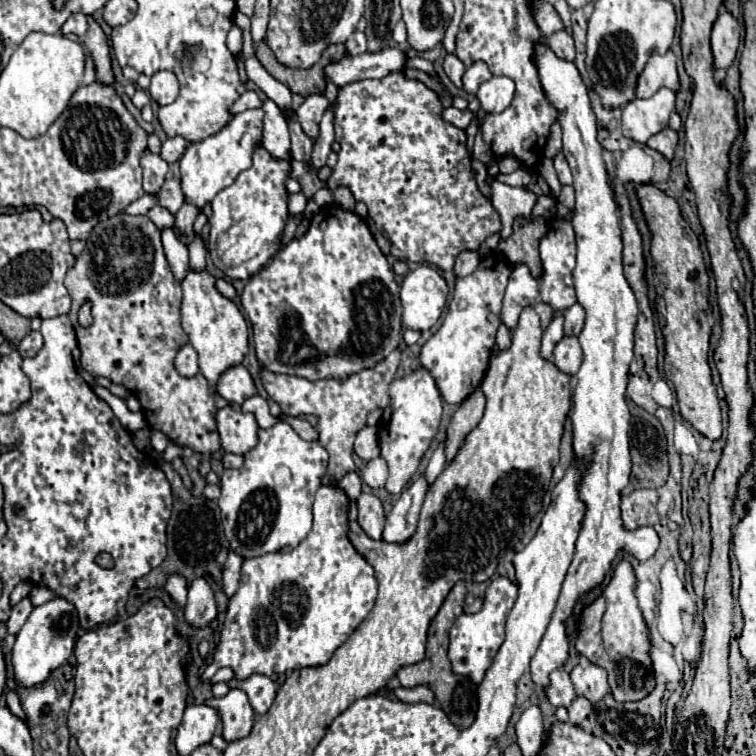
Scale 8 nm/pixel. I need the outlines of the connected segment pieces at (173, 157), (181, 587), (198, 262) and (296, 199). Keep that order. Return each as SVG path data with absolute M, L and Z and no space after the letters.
M167 138L161 146L161 158L169 164L177 162L183 154L185 154L185 148L187 148L187 140L185 138Z
M171 574L171 576L167 578L165 590L171 594L171 598L173 598L179 606L185 606L187 590L189 590L189 584L187 584L185 576L181 576L181 574Z
M195 234L191 244L189 244L189 264L193 270L203 270L205 268L205 256L207 256L207 242L203 234Z
M303 192L289 194L287 206L289 206L289 214L291 214L291 216L299 216L299 214L303 214L307 206L307 198L305 198L305 194L303 194Z

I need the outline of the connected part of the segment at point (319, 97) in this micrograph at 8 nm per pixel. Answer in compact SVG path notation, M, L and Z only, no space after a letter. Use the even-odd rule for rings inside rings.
M311 94L305 98L305 102L299 106L297 110L297 118L301 122L303 132L315 140L319 136L319 122L323 118L323 114L329 108L329 100L325 98L325 94Z

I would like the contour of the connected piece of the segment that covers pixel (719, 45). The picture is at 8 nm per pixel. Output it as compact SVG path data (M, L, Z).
M721 10L711 32L711 50L715 58L715 68L727 68L735 62L739 40L741 40L741 22L729 10Z

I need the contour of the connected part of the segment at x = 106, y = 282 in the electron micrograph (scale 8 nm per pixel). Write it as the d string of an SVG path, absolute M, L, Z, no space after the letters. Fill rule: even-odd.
M117 214L105 222L99 222L87 238L87 248L77 256L75 266L67 272L65 286L71 294L69 318L77 332L77 344L81 350L81 366L93 376L107 376L111 382L123 384L141 402L143 416L149 428L161 430L177 446L189 446L201 454L213 454L221 448L217 442L215 404L213 392L205 378L183 378L175 370L175 356L181 346L189 344L189 336L181 326L181 286L173 276L169 262L161 250L161 232L147 216ZM89 300L93 304L93 324L89 328L79 326L79 306Z

